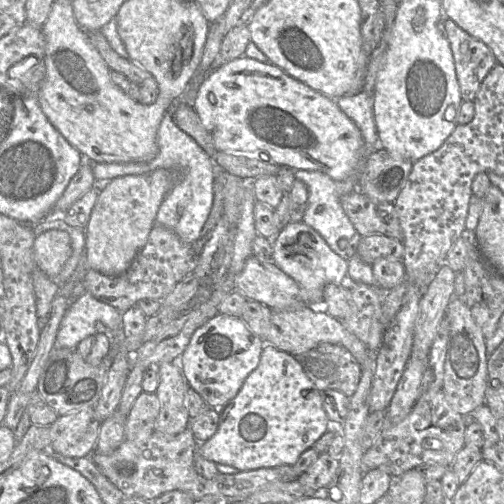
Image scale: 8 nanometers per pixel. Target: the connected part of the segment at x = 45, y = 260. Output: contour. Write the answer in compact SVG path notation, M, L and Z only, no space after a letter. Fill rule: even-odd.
M48 230L36 237L34 259L37 268L54 279L62 271L72 254L69 234L62 230Z

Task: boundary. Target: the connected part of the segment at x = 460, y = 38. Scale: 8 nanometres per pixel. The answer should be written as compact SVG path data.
M450 18L444 20L444 25L461 97L463 101L473 101L482 81L497 64L497 60L484 42L469 35Z

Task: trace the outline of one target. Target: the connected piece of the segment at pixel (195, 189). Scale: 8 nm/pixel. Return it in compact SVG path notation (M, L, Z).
M170 109L162 118L156 141L158 153L148 162L91 163L93 175L98 182L94 187L102 189L105 183L121 176L141 175L159 168L169 170L173 174L173 186L163 199L155 222L175 232L184 243L192 245L199 239L213 205L216 165L197 142L176 125Z

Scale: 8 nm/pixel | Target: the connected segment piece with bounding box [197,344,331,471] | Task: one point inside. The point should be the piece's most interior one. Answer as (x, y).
(278, 414)

